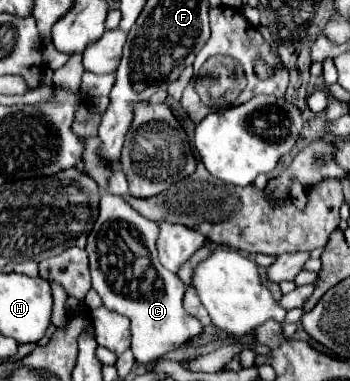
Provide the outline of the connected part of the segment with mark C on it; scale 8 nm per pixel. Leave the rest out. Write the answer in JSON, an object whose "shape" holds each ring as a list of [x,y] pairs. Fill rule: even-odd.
{"shape":[[[104,193],[98,219],[86,243],[92,289],[102,297],[106,309],[130,319],[132,353],[144,365],[202,333],[198,319],[190,317],[182,307],[186,285],[158,261],[156,235],[158,225],[154,221],[142,217],[124,197]]]}

